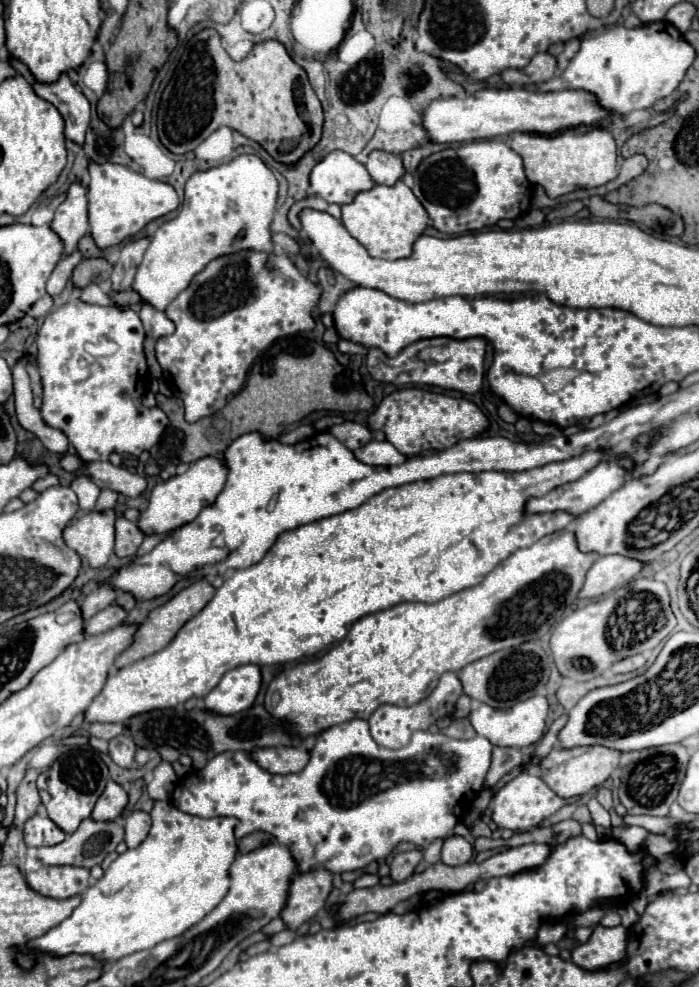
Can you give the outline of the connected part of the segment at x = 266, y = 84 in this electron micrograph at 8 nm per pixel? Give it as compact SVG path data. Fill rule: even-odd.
M202 30L200 34L190 38L180 58L178 70L162 94L156 120L160 142L172 154L188 154L220 126L228 126L242 136L258 142L276 162L284 166L298 164L300 158L320 142L322 122L322 106L308 82L306 72L288 56L286 48L280 42L260 42L242 62L234 62L224 52L216 30Z

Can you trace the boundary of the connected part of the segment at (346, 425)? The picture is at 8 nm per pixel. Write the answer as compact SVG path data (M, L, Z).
M342 422L342 424L336 424L330 428L330 434L334 438L338 438L346 448L350 450L356 450L360 446L364 446L366 442L372 440L372 434L366 426L362 424L356 424L356 422Z

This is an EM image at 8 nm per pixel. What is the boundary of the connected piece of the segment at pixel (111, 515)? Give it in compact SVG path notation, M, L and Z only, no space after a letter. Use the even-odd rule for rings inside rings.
M88 512L72 520L64 528L64 542L80 558L88 558L90 568L100 568L108 562L114 550L114 522L116 512Z

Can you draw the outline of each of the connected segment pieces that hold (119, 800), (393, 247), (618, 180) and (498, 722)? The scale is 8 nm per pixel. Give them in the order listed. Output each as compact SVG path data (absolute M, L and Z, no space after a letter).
M108 782L104 794L96 802L96 808L92 810L92 820L98 822L114 822L122 816L124 808L128 804L128 796L116 782Z
M400 180L394 186L374 186L368 192L360 192L352 204L342 206L344 228L368 250L374 258L400 260L412 254L414 242L428 228L428 214L412 190Z
M634 154L634 156L626 158L626 160L622 162L620 174L618 174L618 176L616 176L608 186L606 186L606 190L608 190L608 192L612 192L612 190L620 188L622 184L630 182L632 178L640 176L640 174L646 170L646 166L648 166L648 160L646 160L646 156L642 156L642 154Z
M532 696L520 704L514 704L512 710L496 710L488 704L480 704L476 710L470 712L468 720L474 726L478 736L488 738L494 746L516 746L524 748L530 744L540 742L544 728L546 728L546 716L548 716L548 700L546 696Z

